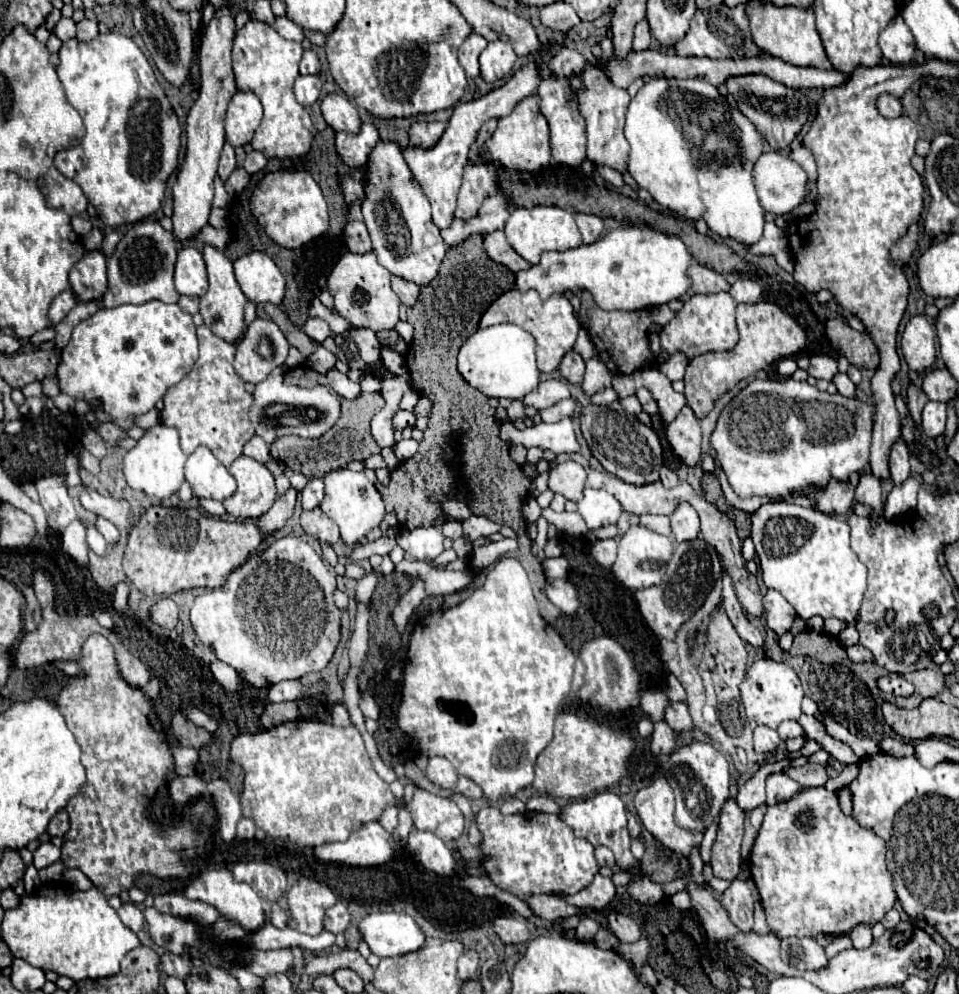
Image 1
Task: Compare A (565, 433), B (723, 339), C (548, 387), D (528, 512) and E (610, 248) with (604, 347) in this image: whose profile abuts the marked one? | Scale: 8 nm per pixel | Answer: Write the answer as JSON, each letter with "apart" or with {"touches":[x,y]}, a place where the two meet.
{"A":"apart","B":{"touches":[669,321]},"C":"apart","D":"apart","E":{"touches":[618,309]}}

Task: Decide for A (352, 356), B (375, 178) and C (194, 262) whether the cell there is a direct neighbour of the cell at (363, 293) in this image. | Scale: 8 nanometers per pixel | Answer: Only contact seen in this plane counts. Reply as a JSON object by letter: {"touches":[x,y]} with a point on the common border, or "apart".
{"A":{"touches":[365,327]},"B":{"touches":[380,263]},"C":"apart"}

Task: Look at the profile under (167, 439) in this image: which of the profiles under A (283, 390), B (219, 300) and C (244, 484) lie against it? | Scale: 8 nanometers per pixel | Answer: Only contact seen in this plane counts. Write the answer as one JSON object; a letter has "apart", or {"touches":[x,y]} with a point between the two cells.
{"A":"apart","B":"apart","C":"apart"}

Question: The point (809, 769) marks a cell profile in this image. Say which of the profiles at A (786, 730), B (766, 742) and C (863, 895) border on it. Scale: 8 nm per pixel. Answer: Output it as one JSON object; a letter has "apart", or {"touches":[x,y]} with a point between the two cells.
{"A":"apart","B":"apart","C":{"touches":[813,786]}}

